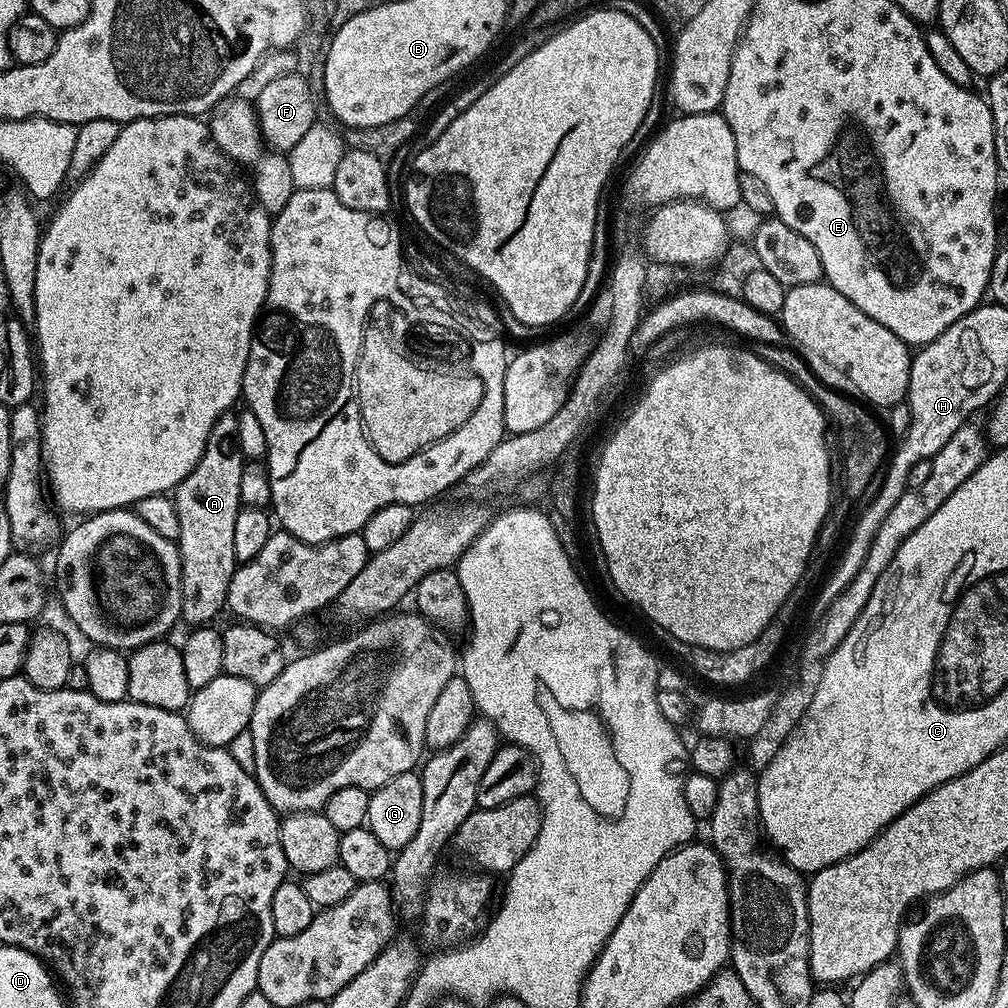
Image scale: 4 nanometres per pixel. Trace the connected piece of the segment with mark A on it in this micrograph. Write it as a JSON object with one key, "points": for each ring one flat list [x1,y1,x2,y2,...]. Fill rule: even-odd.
{"points":[[226,414,218,418,206,450,194,466,194,470,174,490,178,518,182,522,178,547,180,561,183,562,182,610,180,619,188,626,208,626,228,603,230,582,234,578,238,561,234,554,234,522,240,509,242,490,242,470,246,463,244,452,240,449,242,433,238,430,235,415]]}

